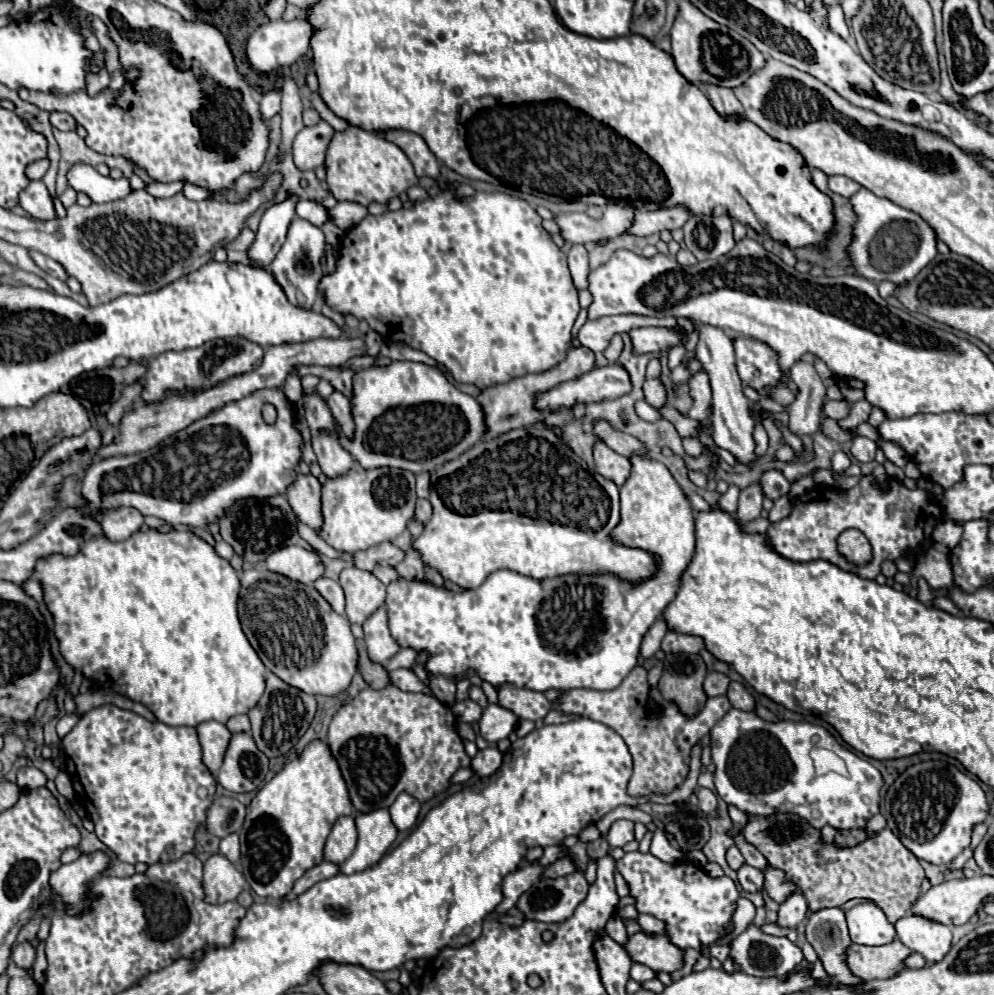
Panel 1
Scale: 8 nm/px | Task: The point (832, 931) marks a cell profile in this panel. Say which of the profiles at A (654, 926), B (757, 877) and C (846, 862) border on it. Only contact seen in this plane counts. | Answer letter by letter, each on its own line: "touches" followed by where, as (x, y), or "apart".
A: apart
B: apart
C: touches (824, 909)

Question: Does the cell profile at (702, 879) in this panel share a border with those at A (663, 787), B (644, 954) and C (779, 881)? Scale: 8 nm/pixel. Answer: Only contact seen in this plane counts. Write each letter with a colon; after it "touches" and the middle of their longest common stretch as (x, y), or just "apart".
A: apart
B: touches (674, 942)
C: apart

